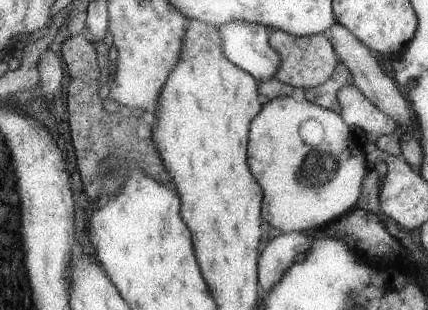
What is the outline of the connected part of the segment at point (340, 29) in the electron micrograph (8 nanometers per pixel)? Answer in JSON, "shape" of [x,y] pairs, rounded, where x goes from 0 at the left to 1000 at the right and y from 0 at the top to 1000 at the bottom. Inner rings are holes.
{"shape":[[[790,71],[771,84],[757,106],[766,106],[776,152],[783,152],[785,177],[792,177],[794,197],[822,239],[825,271],[841,290],[841,300],[846,300],[874,345],[881,345],[893,365],[900,365],[907,377],[925,390],[925,397],[939,403],[942,429],[953,426],[958,413],[958,371],[963,368],[958,335],[951,319],[935,303],[923,265],[888,223],[888,210],[879,200],[876,174],[848,139],[841,139],[841,132],[832,126],[832,116],[825,116],[820,100],[813,100],[813,90],[806,90]]]}

